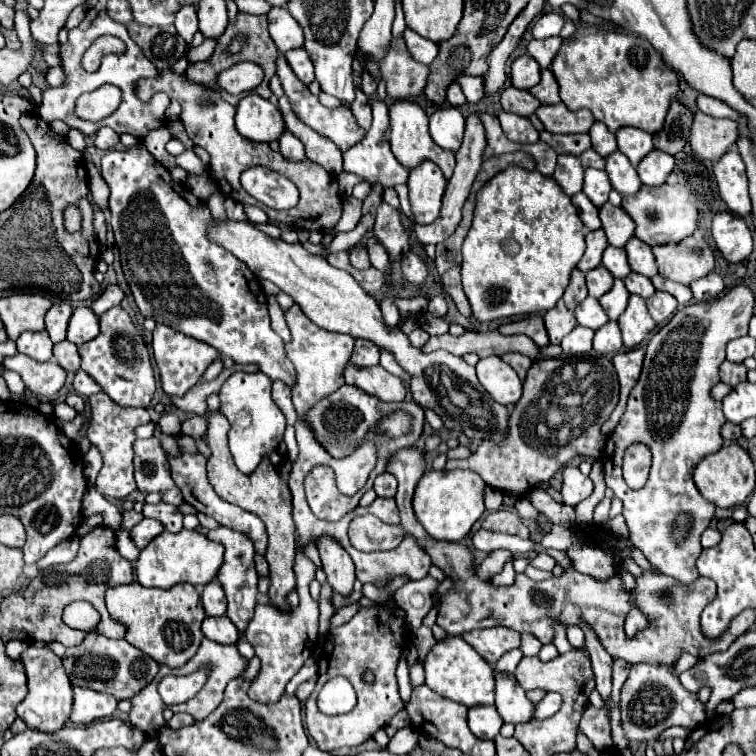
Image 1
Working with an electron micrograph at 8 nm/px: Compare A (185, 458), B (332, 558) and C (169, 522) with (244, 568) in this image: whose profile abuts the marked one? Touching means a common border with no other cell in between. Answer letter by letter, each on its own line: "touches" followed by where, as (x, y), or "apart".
A: touches (245, 534)
B: apart
C: apart

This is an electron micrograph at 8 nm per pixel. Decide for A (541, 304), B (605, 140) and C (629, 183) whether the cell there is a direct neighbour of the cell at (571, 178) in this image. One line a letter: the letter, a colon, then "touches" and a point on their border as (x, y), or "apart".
A: touches (560, 187)
B: apart
C: apart

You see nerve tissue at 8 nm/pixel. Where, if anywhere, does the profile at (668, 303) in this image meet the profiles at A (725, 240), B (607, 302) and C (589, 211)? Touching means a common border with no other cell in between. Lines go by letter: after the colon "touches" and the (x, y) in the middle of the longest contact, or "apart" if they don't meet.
A: apart
B: apart
C: apart

